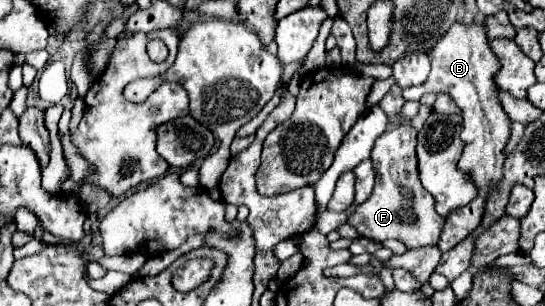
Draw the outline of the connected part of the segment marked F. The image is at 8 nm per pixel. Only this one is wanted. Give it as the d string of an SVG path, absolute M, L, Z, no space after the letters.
M413 126L393 128L377 138L377 144L371 152L373 168L377 174L375 188L369 200L365 200L365 204L359 204L347 220L357 230L359 236L375 242L395 238L401 240L407 246L407 250L437 244L445 218L437 216L435 200L419 180L415 146L417 146L417 130Z

